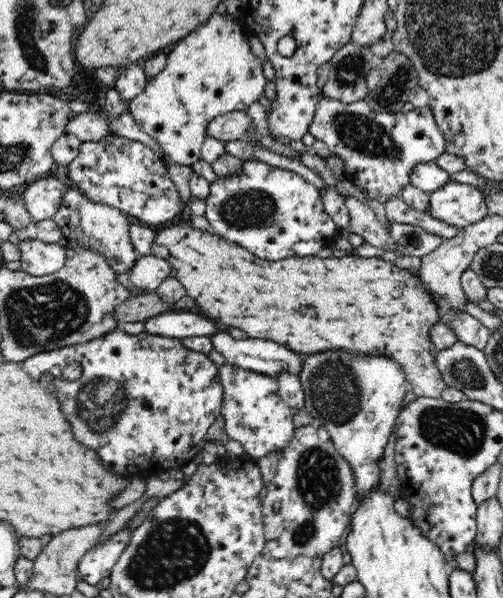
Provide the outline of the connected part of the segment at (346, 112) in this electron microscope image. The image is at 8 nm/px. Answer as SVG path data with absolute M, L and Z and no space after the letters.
M321 96L308 133L322 140L351 182L357 182L380 203L400 195L402 186L410 183L410 172L418 162L435 162L446 153L446 141L438 129L432 109L412 109L407 113L374 112L365 100L345 103Z

